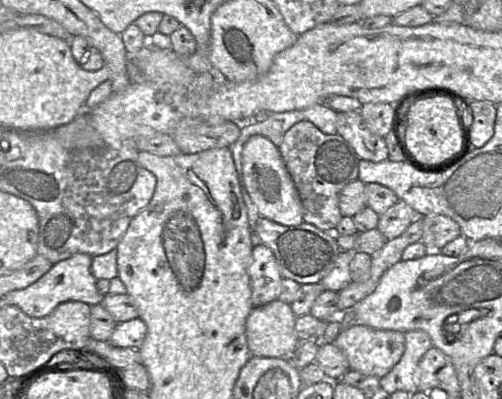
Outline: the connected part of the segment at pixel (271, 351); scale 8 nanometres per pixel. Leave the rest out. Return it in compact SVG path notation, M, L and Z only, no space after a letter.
M279 299L254 307L245 324L247 345L251 356L286 358L292 354L299 344L295 333L296 318L291 306Z

